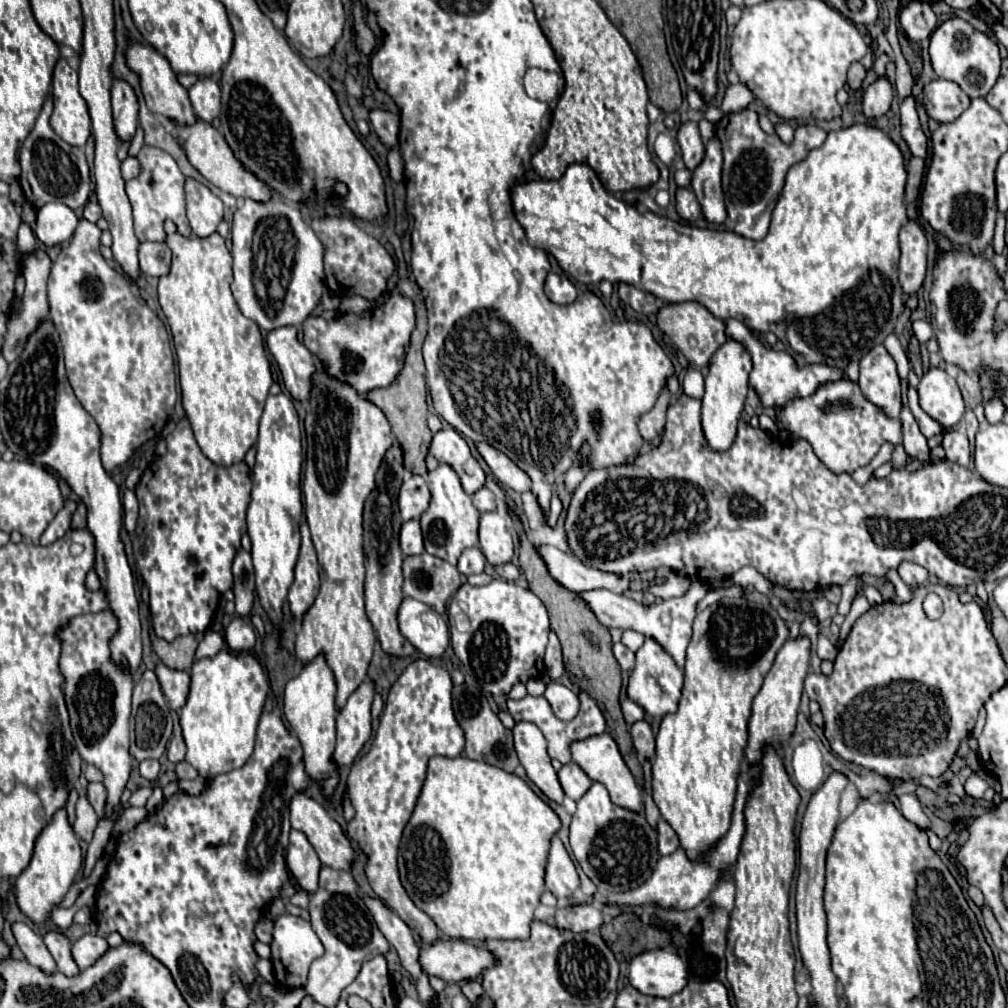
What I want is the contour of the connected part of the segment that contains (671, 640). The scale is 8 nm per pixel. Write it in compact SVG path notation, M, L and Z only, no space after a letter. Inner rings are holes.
M692 582L690 588L682 596L668 598L660 604L642 604L624 594L614 594L610 590L590 590L580 596L588 602L592 612L604 626L622 628L622 630L634 628L636 632L640 632L648 638L654 638L674 658L678 668L684 668L686 646L692 638L692 622L696 618L696 608L698 608L698 602L706 596L706 586L702 582Z

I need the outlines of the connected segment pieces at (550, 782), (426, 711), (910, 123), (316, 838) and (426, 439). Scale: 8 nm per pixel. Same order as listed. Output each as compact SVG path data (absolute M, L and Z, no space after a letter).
M516 722L512 728L514 748L520 764L524 766L528 778L554 802L562 804L564 792L558 782L558 776L550 764L550 756L546 752L546 738L540 728L530 722Z
M420 658L414 660L390 688L370 750L354 760L346 780L350 800L356 810L354 818L348 822L346 834L356 840L368 856L368 882L376 896L388 904L414 932L418 932L422 944L434 942L438 938L438 928L402 888L398 876L398 844L426 780L430 756L460 756L462 750L464 732L456 722L452 708L450 674L440 666L434 666L430 660Z
M912 94L902 100L900 114L902 114L902 138L906 140L906 144L910 146L914 156L926 158L928 156L928 138L920 126Z
M296 794L290 802L290 822L292 822L292 828L296 828L296 830L300 830L308 836L308 840L316 848L316 852L318 852L324 866L334 868L334 870L352 870L354 850L350 846L350 840L342 832L338 822L318 802L308 798L306 794Z
M418 292L418 296L414 296L414 306L416 306L416 328L412 332L410 338L410 348L402 366L402 372L396 376L394 384L390 384L388 388L380 388L380 390L372 390L368 392L368 400L372 400L378 408L382 408L382 412L388 416L388 422L392 424L392 430L398 436L398 444L404 448L404 464L410 472L416 474L424 474L426 472L426 464L424 464L424 456L428 450L428 444L432 440L430 430L426 426L426 416L428 416L428 406L426 406L426 368L424 368L424 360L422 360L422 342L426 338L426 306L424 306L424 298Z

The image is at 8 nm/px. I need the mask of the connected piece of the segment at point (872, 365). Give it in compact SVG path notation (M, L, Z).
M884 344L874 346L860 360L860 390L862 394L886 416L898 418L902 402L900 402L900 378L896 372L896 362L884 348Z

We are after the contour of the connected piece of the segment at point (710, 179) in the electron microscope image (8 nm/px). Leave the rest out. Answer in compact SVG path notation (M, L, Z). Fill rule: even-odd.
M710 138L706 144L704 160L692 172L692 190L702 206L702 212L708 222L722 224L726 220L726 206L724 206L724 192L720 186L720 172L722 172L722 146L718 138Z

